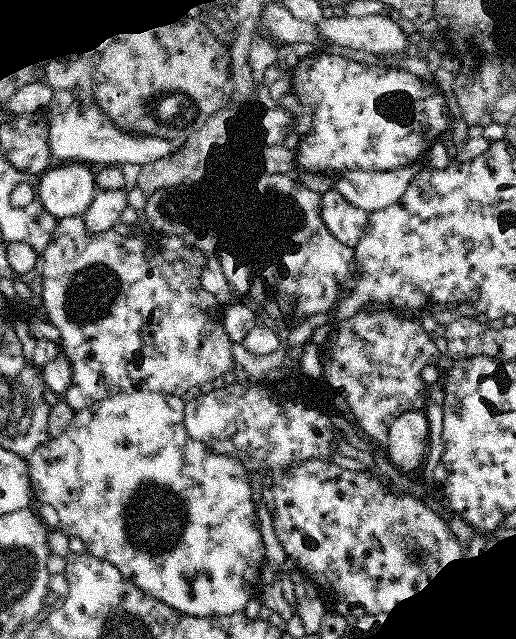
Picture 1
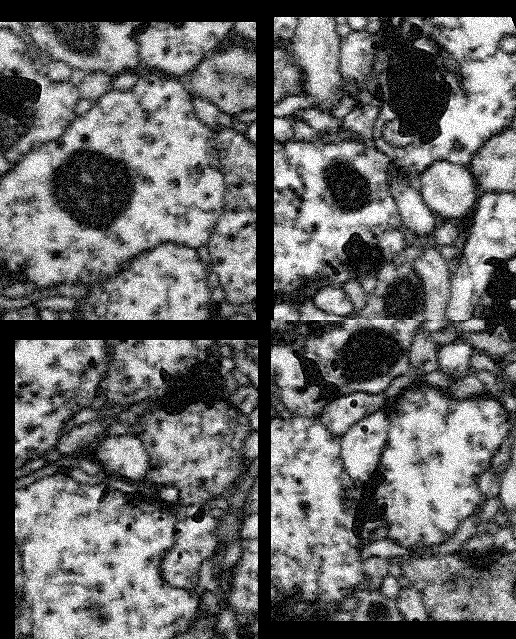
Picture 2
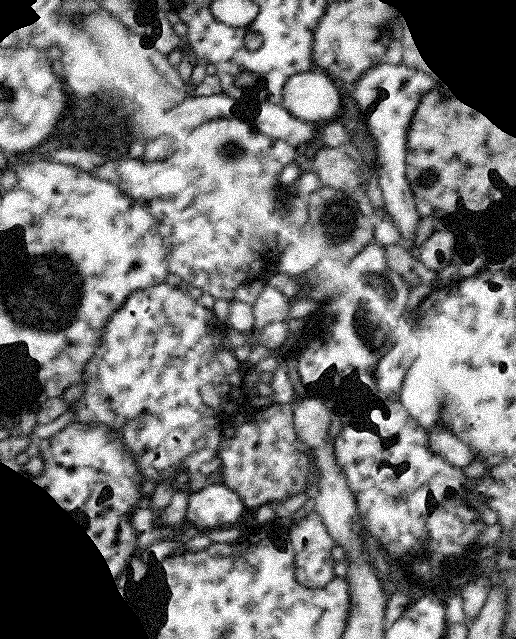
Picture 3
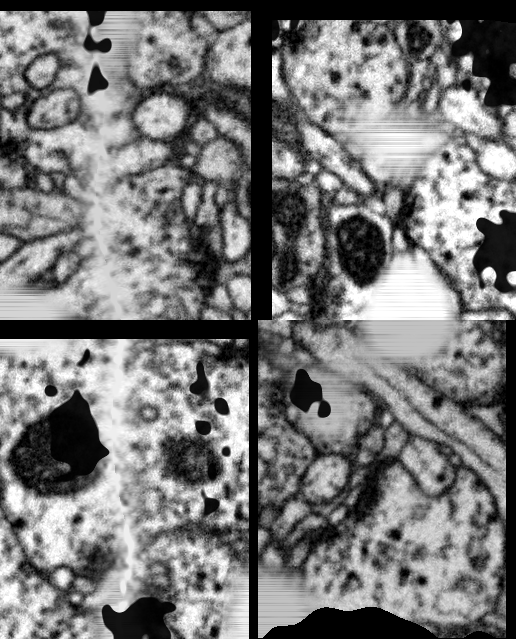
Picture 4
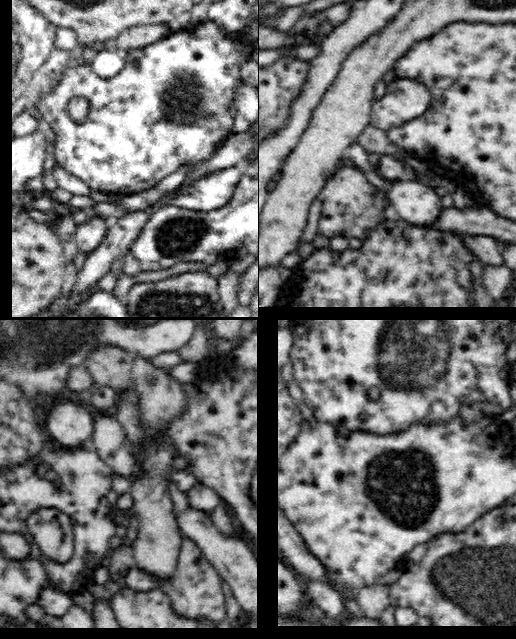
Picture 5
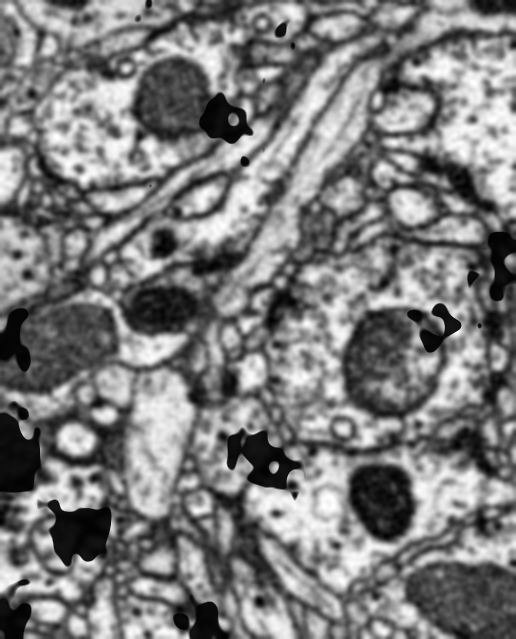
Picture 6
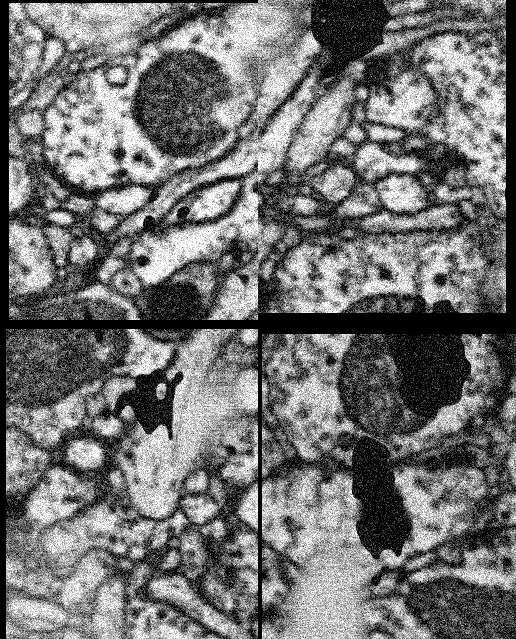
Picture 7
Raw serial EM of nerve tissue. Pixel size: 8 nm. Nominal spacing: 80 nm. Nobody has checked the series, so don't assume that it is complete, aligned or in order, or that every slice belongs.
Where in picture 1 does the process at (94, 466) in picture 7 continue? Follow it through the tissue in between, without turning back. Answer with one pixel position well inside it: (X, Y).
(66, 192)

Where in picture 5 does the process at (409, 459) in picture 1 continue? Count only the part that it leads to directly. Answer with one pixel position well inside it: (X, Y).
(420, 206)

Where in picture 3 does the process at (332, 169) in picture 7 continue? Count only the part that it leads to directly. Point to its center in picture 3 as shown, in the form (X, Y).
(262, 463)

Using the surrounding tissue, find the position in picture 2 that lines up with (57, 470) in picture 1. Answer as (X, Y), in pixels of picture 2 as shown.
(166, 106)

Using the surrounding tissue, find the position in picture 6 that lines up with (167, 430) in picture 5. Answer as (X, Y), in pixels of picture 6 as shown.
(168, 441)

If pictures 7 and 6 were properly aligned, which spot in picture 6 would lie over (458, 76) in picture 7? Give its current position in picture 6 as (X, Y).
(469, 83)

